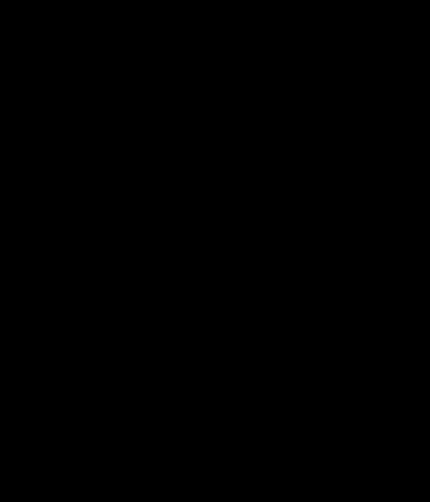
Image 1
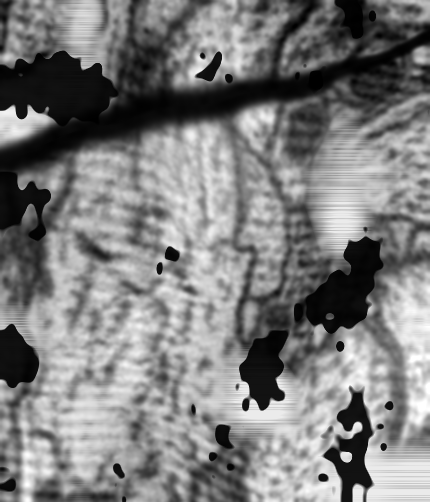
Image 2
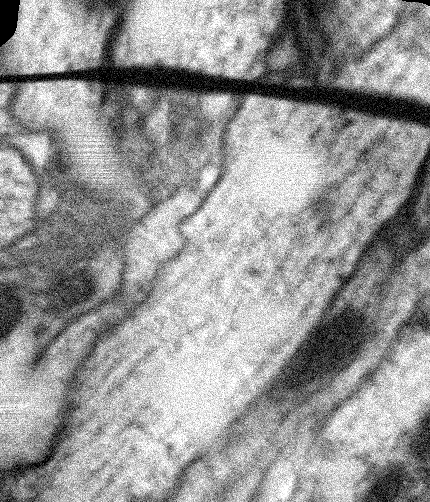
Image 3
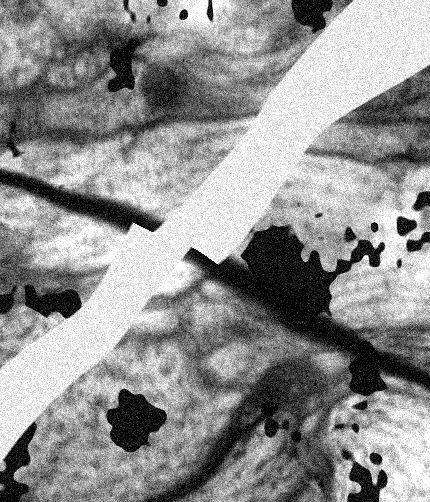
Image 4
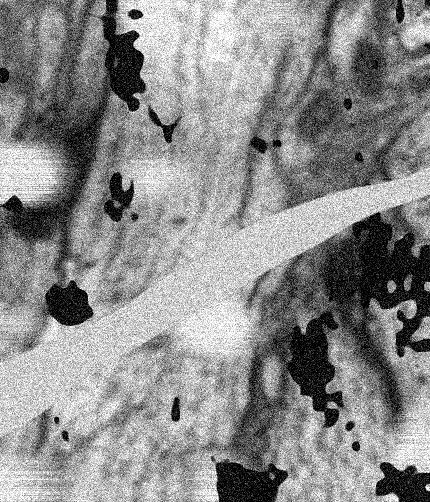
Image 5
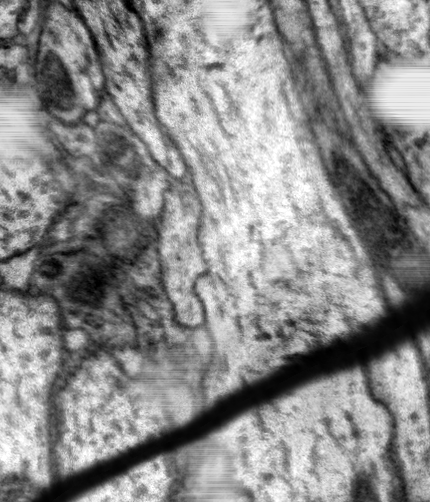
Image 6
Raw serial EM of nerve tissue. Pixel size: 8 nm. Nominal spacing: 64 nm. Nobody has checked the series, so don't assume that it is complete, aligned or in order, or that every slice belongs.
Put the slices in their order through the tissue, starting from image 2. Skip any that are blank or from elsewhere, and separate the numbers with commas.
2, 6, 3, 5, 4

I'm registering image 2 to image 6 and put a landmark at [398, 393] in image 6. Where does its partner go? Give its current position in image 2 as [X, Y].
[1, 389]

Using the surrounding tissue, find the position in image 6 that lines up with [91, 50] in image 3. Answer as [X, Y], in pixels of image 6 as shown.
[37, 428]

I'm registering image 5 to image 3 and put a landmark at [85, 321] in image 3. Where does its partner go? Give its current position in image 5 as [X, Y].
[291, 98]

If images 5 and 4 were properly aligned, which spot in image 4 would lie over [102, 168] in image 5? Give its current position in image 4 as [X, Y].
[220, 128]

